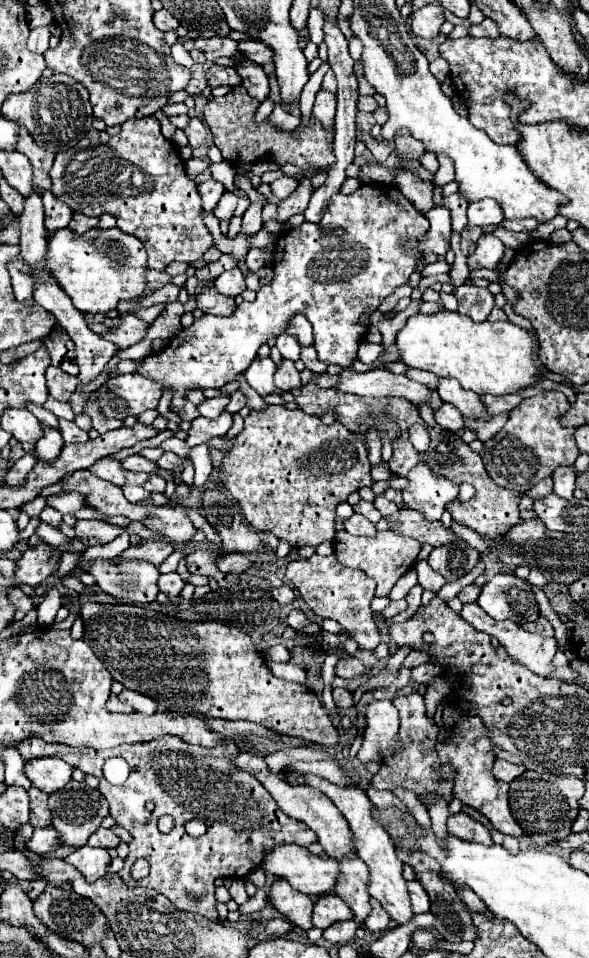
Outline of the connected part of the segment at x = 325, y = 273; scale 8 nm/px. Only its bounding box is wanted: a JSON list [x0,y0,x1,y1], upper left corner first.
[139,184,427,410]

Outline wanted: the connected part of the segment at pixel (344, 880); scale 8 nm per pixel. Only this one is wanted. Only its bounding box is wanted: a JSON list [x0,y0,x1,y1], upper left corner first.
[335,858,371,924]

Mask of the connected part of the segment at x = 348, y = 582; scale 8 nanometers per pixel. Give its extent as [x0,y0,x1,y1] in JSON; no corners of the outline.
[285,554,381,650]

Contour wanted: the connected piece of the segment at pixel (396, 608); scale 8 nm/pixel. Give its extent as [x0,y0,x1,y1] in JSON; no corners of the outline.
[381,600,407,620]

